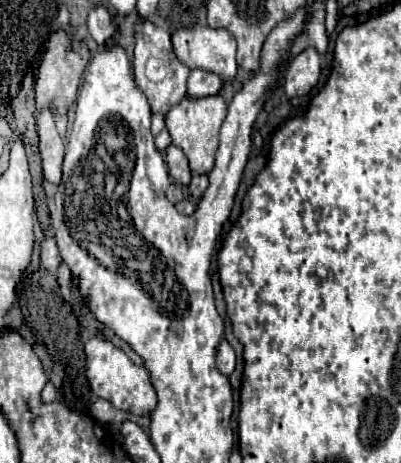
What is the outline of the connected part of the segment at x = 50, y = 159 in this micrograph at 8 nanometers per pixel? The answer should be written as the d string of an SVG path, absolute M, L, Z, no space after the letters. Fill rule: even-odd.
M41 110L37 114L37 128L39 128L39 150L41 150L41 160L43 160L43 176L49 182L59 184L65 144L55 128L55 122L49 110Z

